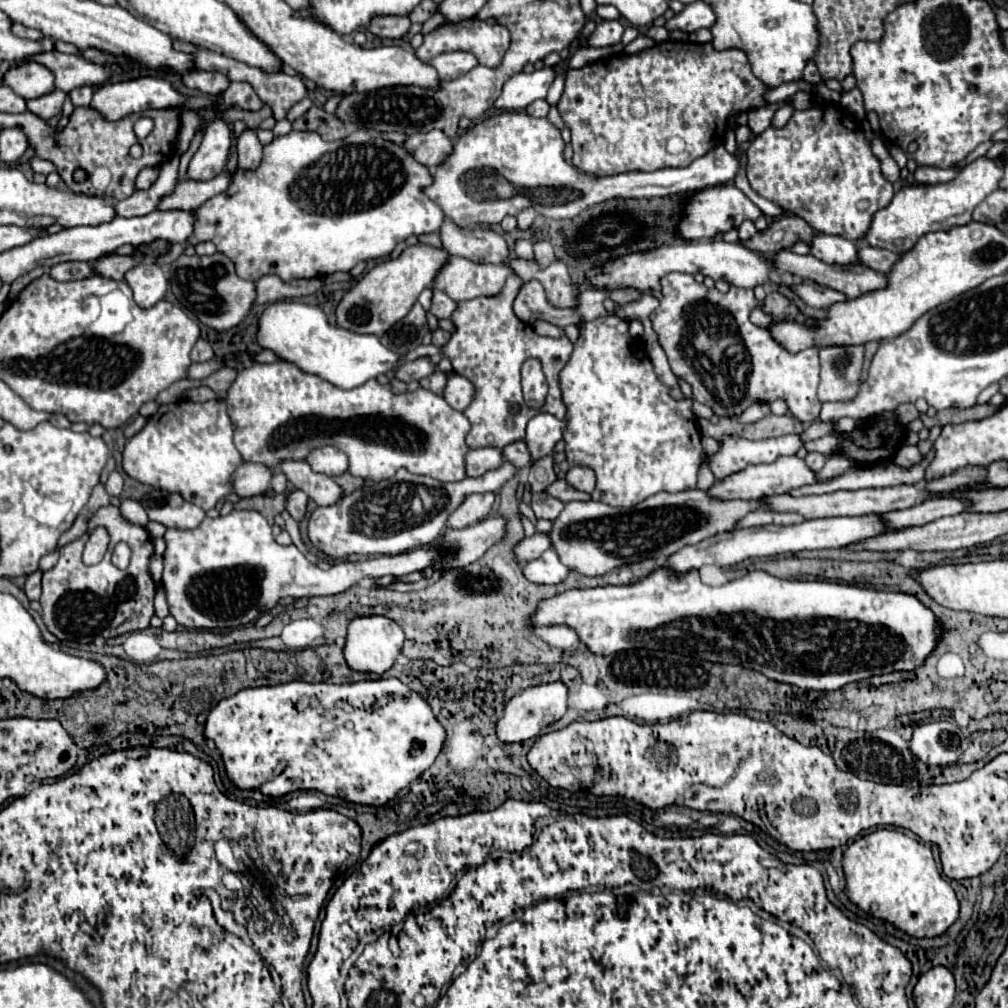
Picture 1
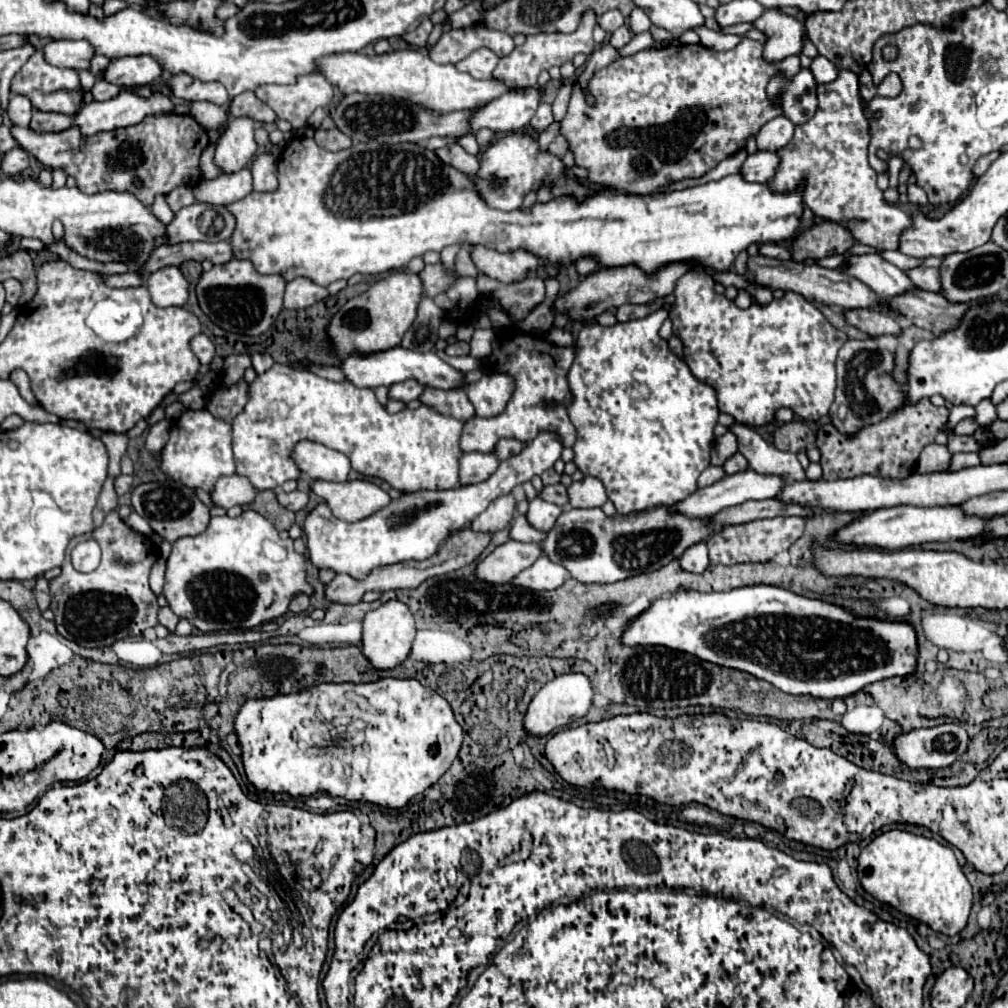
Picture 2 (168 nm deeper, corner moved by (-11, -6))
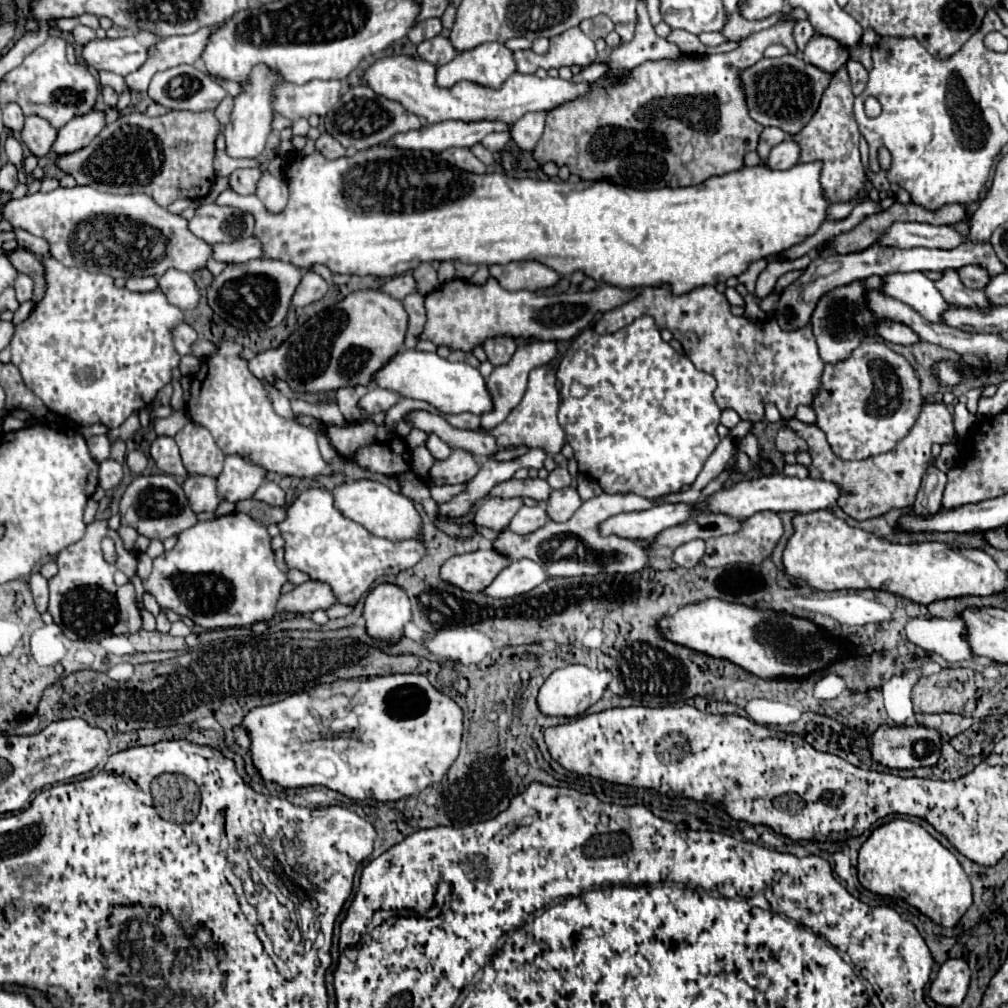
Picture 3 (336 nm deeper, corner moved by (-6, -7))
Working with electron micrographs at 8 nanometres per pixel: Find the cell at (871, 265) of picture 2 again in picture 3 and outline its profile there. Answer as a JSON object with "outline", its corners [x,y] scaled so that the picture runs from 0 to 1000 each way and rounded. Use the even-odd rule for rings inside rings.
{"outline":[[[915,270],[875,274],[875,292],[905,304],[923,319],[933,319],[933,312],[940,304],[940,300],[929,288],[927,280],[921,278]]]}

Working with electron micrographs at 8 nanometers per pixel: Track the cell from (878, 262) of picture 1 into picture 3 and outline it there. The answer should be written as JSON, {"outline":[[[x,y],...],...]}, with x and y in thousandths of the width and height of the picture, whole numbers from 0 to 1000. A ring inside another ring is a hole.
{"outline":[[[937,268],[933,278],[927,280],[927,284],[931,284],[931,290],[935,292],[935,296],[938,296],[940,302],[956,304],[956,306],[980,306],[982,304],[978,292],[974,288],[958,286],[946,268]]]}

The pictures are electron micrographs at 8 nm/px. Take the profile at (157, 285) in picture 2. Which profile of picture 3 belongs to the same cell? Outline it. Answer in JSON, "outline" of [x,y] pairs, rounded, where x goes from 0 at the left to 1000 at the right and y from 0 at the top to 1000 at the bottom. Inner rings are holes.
{"outline":[[[165,268],[165,272],[157,276],[157,286],[165,292],[165,298],[179,308],[194,306],[198,296],[190,274],[179,268]]]}

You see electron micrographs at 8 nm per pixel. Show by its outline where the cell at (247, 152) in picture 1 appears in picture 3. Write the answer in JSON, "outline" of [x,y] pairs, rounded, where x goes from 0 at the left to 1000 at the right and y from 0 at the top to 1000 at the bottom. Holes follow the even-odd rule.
{"outline":[[[260,171],[260,177],[254,185],[254,194],[268,210],[278,210],[286,200],[286,187],[282,177],[274,177],[268,171]]]}

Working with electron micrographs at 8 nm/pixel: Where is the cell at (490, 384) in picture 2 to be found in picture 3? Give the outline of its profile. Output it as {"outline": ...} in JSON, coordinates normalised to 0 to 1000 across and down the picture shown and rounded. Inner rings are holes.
{"outline":[[[532,337],[532,339],[524,341],[524,343],[516,343],[510,349],[510,353],[506,355],[504,361],[492,363],[488,367],[488,371],[482,375],[482,385],[486,387],[486,395],[490,395],[490,407],[486,407],[486,409],[482,409],[482,411],[476,413],[478,423],[482,427],[486,427],[486,425],[494,423],[496,419],[500,419],[500,415],[506,411],[506,407],[518,397],[526,367],[532,365],[532,363],[538,363],[538,361],[546,361],[550,357],[550,353],[552,353],[552,341],[550,339],[536,339],[536,337]]]}

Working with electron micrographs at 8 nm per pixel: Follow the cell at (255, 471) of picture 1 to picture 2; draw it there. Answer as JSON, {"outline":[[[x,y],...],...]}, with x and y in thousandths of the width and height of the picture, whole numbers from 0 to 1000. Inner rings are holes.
{"outline":[[[227,471],[227,473],[217,473],[209,487],[209,497],[211,501],[217,501],[221,505],[229,505],[233,501],[243,501],[253,495],[255,487],[251,481],[237,471]]]}

